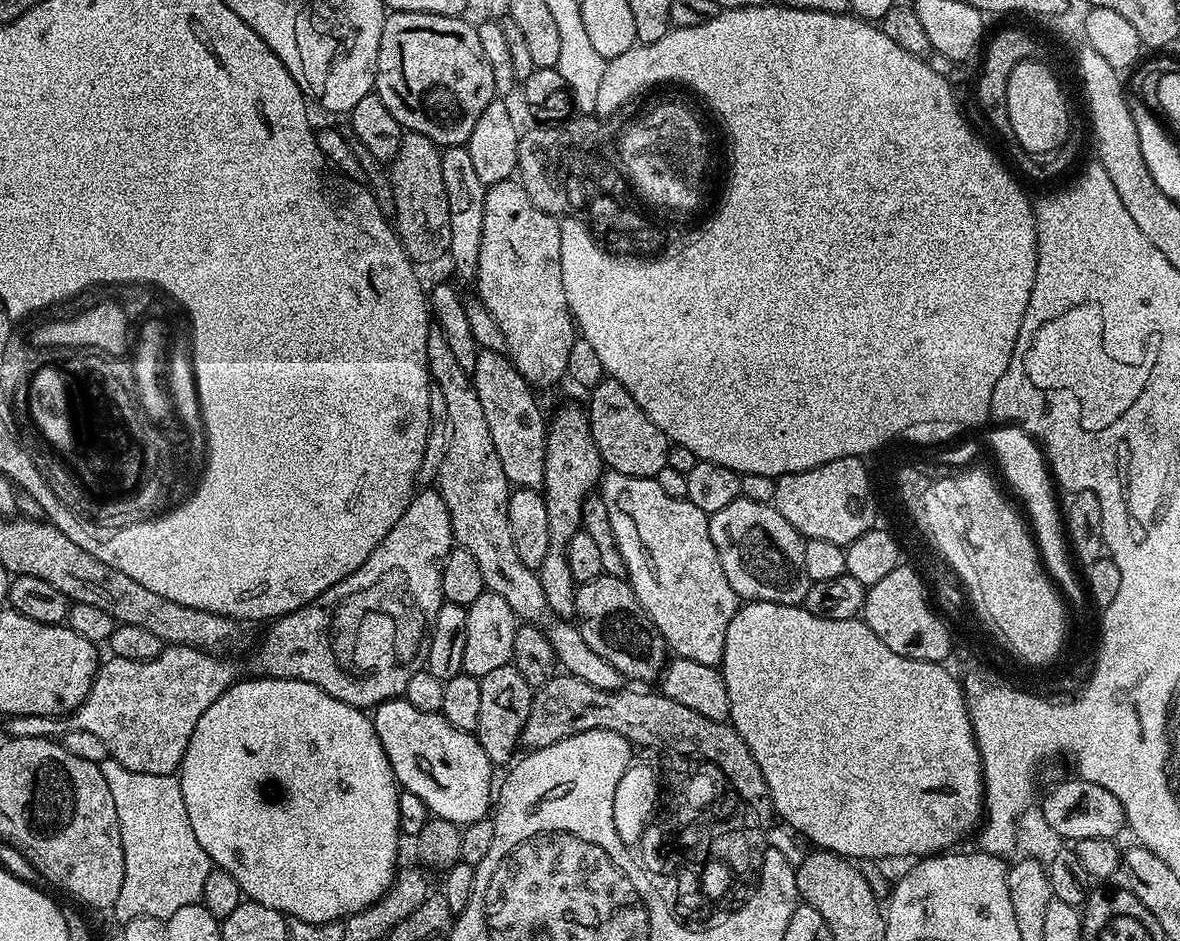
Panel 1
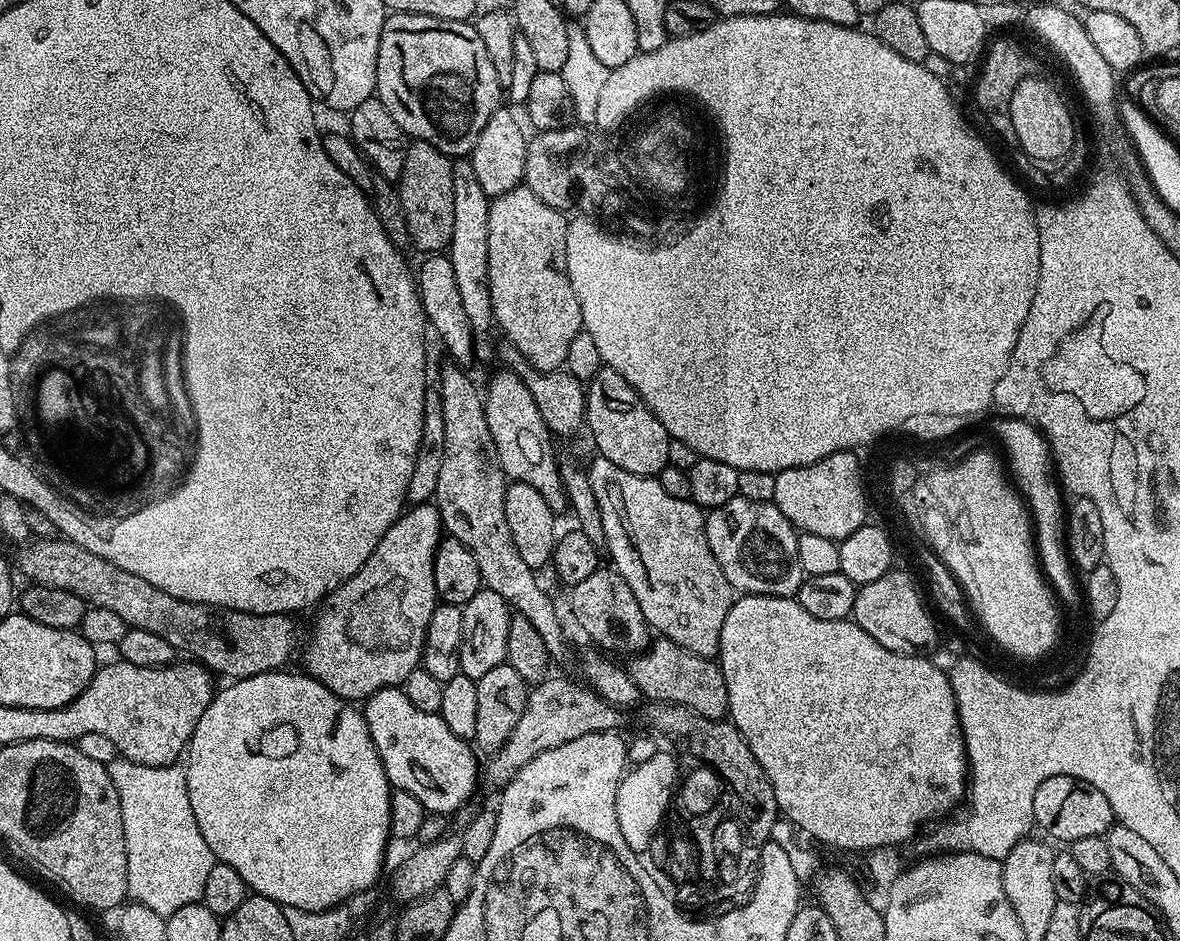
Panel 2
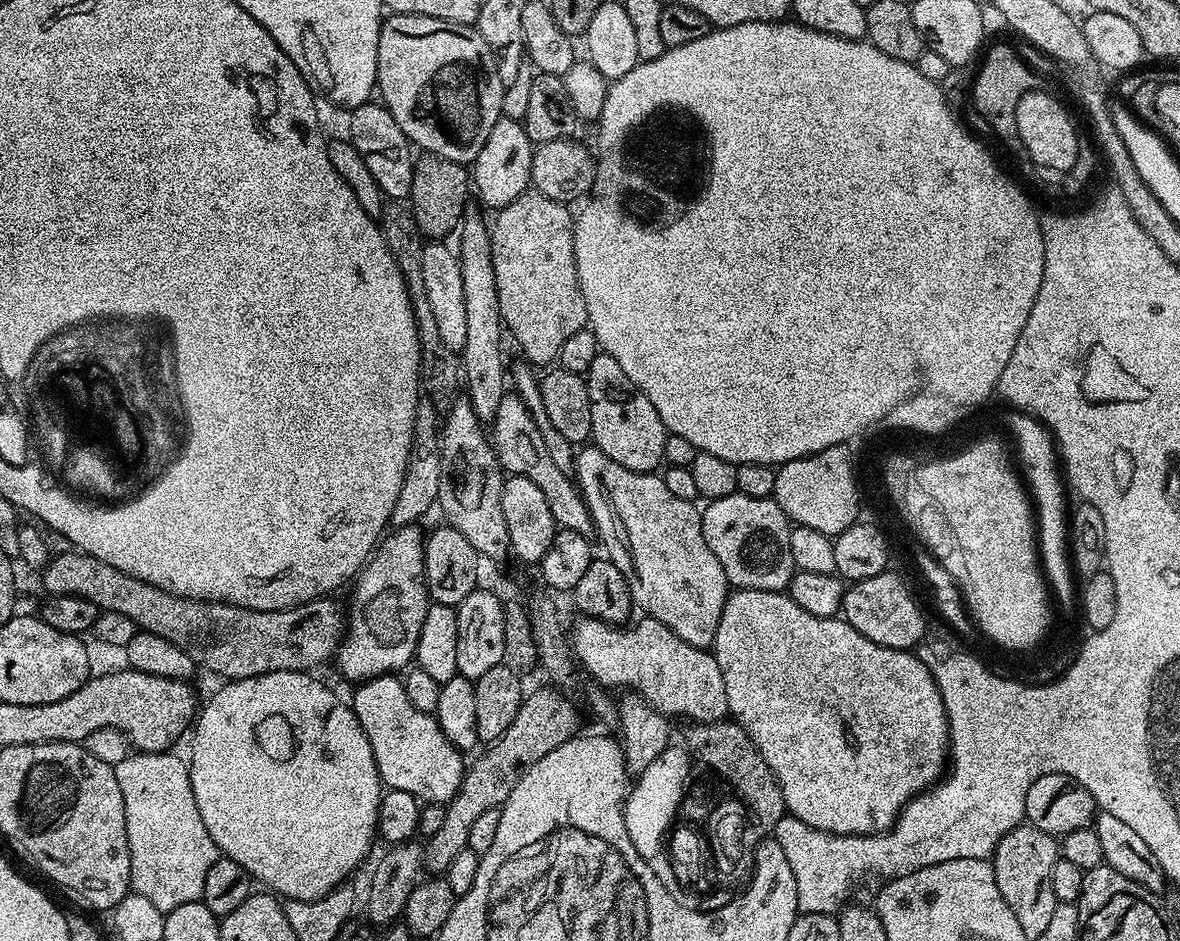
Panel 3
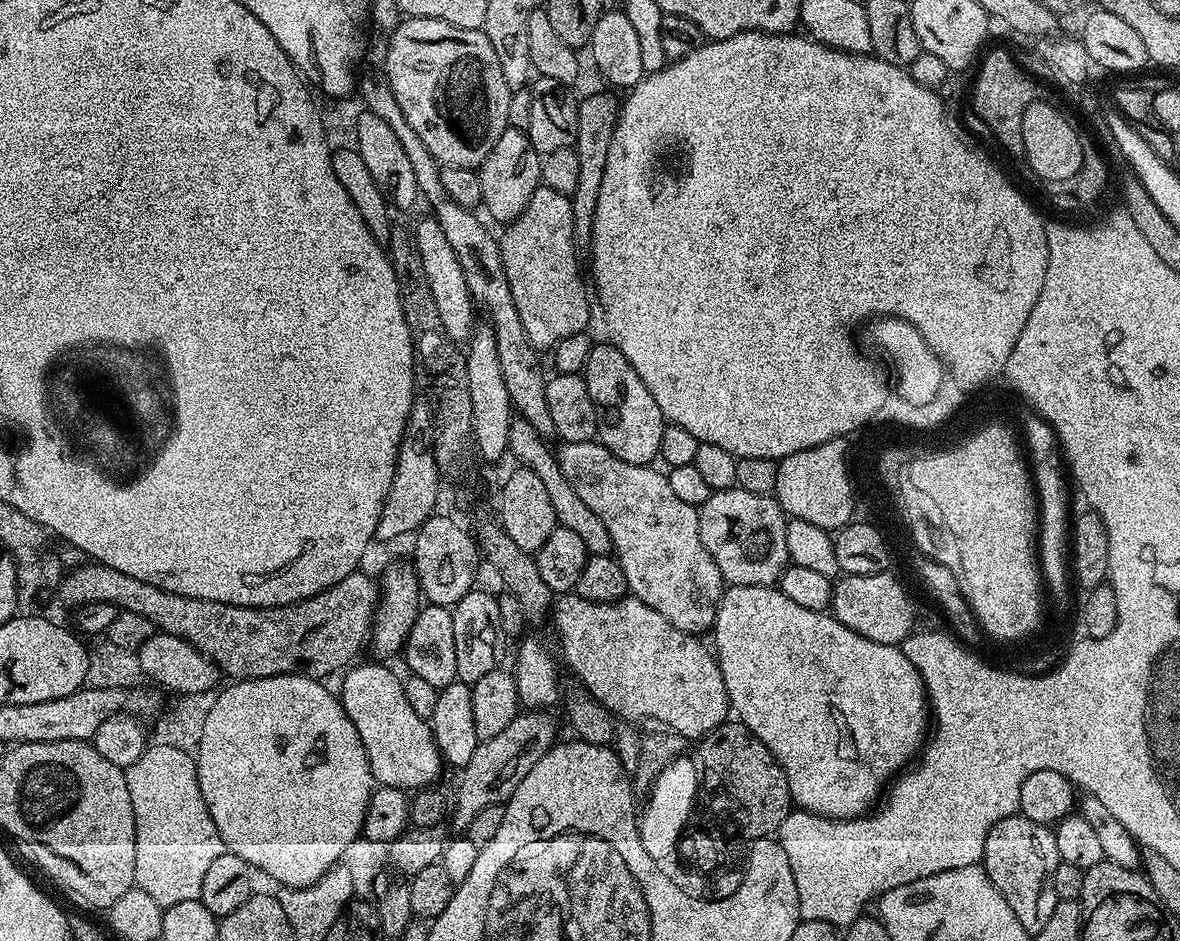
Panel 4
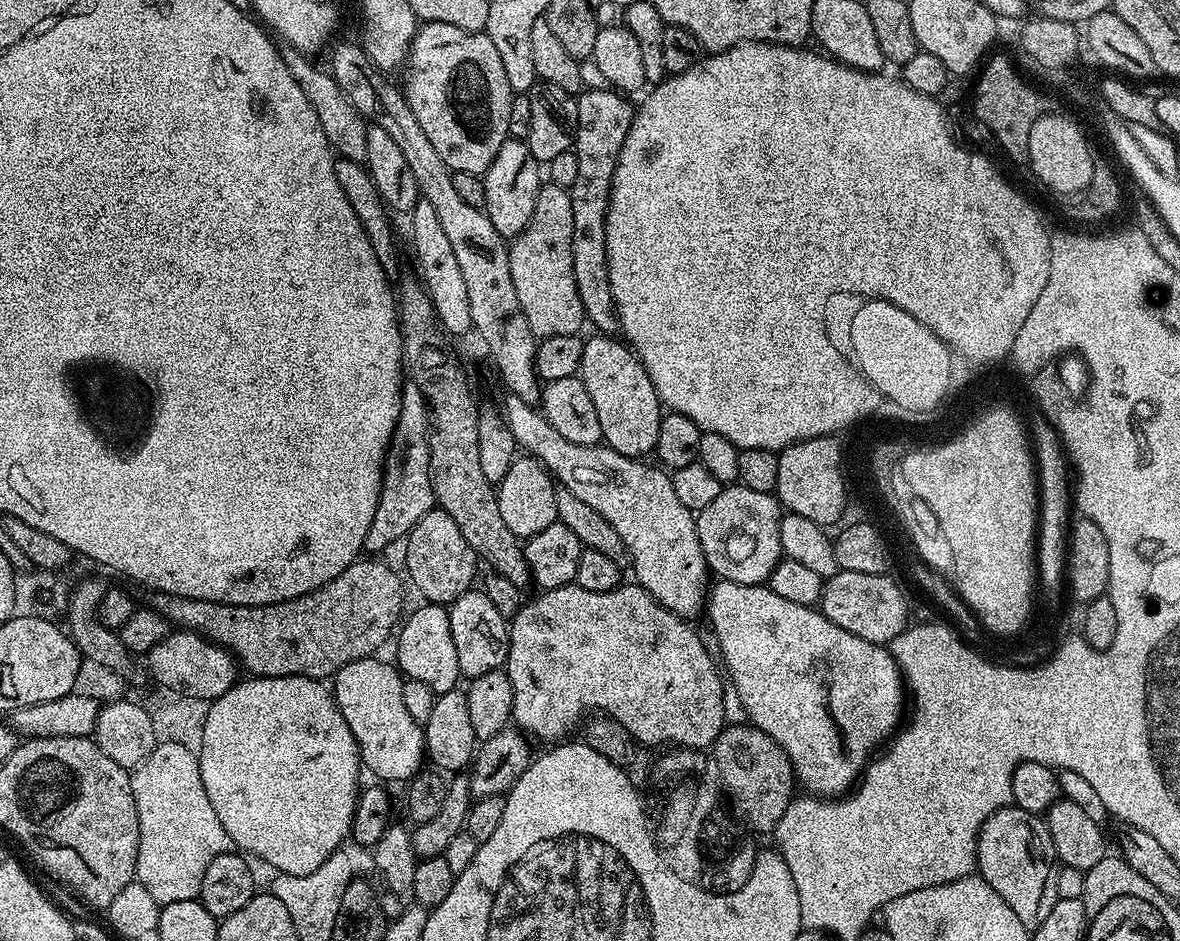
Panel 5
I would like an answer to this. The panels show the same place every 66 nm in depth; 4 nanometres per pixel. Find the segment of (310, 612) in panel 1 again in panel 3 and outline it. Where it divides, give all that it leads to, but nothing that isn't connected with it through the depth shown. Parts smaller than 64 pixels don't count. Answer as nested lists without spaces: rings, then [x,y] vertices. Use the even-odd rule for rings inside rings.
[[[409,526],[389,531],[351,585],[352,601],[346,604],[346,627],[334,657],[334,664],[351,682],[396,674],[399,668],[407,669],[413,663],[418,634],[422,634],[422,622],[426,622],[430,603],[424,581],[426,536],[418,529]]]

